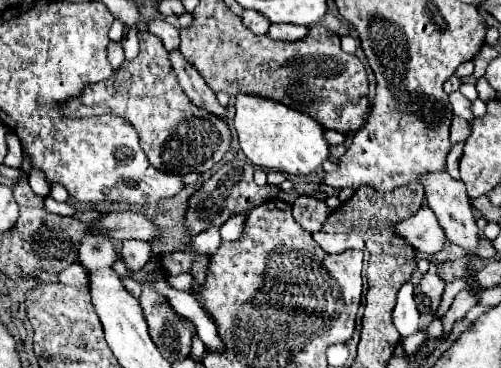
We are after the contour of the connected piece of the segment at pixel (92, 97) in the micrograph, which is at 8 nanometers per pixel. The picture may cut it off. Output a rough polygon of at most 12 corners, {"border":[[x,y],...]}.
{"border":[[157,36],[61,110],[115,114],[147,160],[183,176],[229,150],[227,122],[189,102]]}

